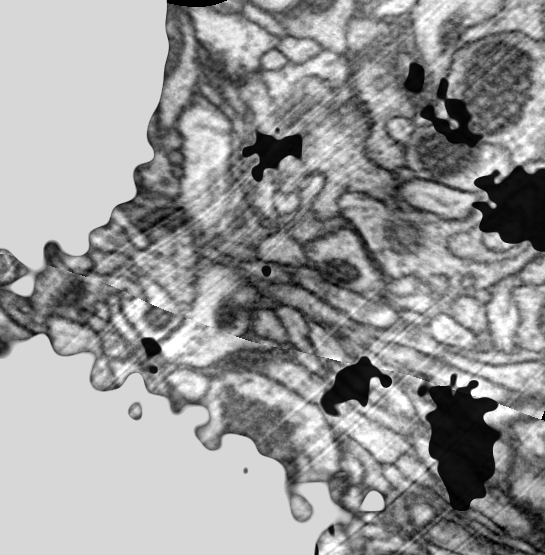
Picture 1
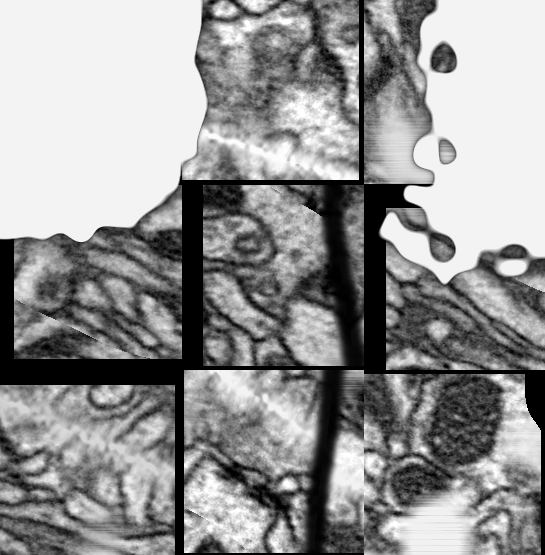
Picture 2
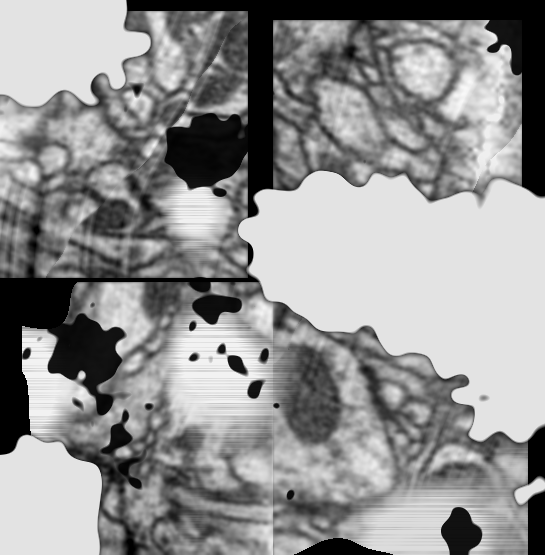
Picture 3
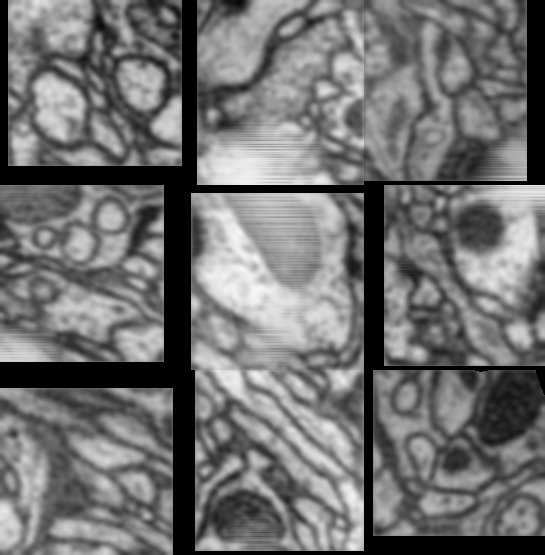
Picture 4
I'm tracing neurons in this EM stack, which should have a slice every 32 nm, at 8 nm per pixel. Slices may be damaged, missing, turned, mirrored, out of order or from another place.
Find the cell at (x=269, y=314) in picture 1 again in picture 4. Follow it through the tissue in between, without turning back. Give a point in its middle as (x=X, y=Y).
(x=103, y=490)

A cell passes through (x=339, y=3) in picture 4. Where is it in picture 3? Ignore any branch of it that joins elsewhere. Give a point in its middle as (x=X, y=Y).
(x=155, y=345)

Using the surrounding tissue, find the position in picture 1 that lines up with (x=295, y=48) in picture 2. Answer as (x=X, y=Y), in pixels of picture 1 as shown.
(x=329, y=94)

